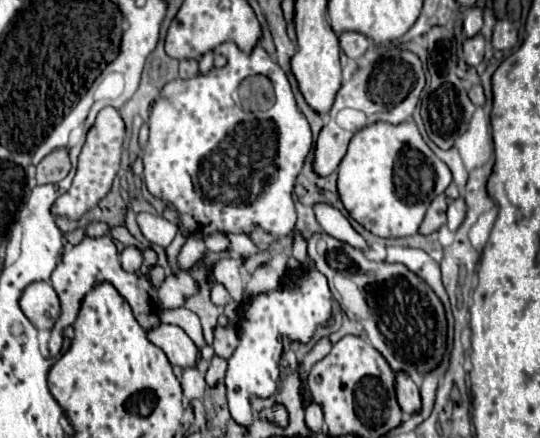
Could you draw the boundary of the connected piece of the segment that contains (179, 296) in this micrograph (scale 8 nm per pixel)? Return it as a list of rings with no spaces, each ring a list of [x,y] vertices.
[[[170,272],[158,288],[158,298],[162,302],[162,308],[180,308],[184,304],[184,298],[194,292],[196,292],[194,280],[188,274]]]

